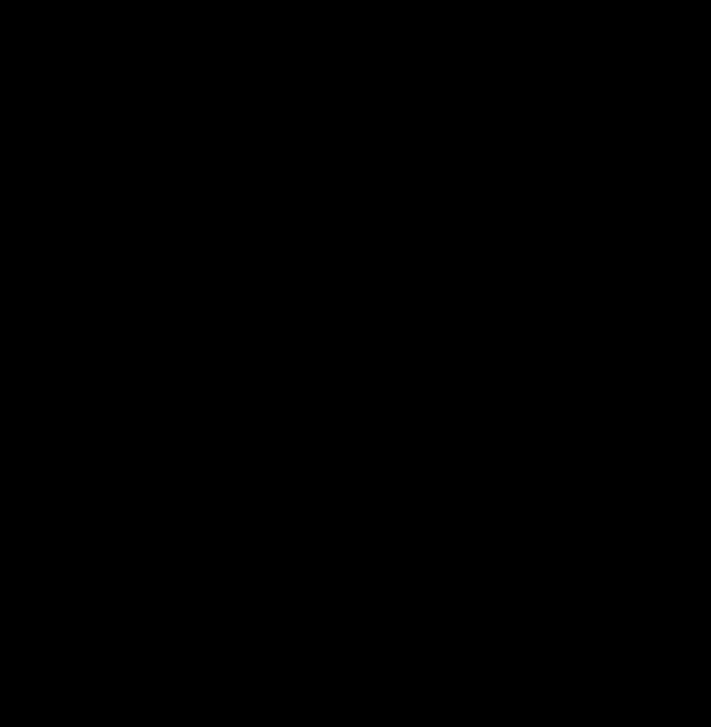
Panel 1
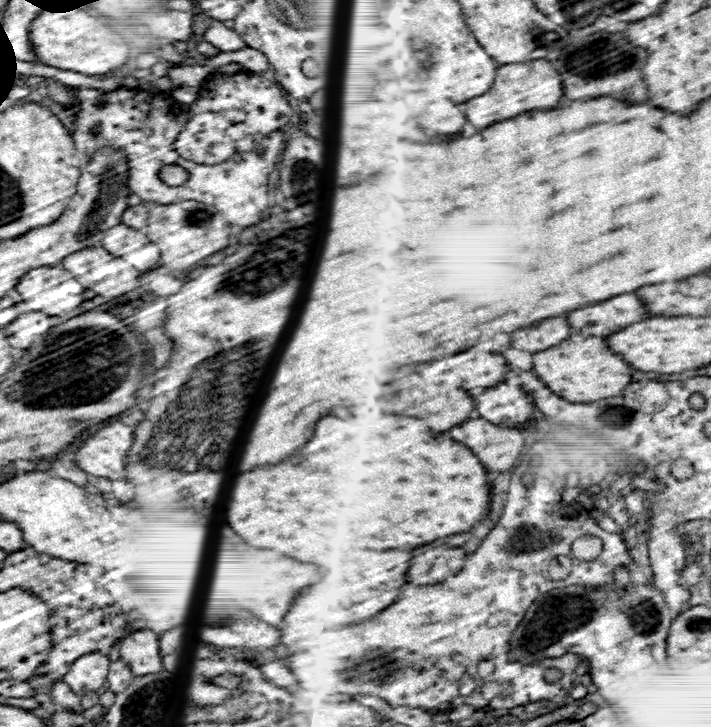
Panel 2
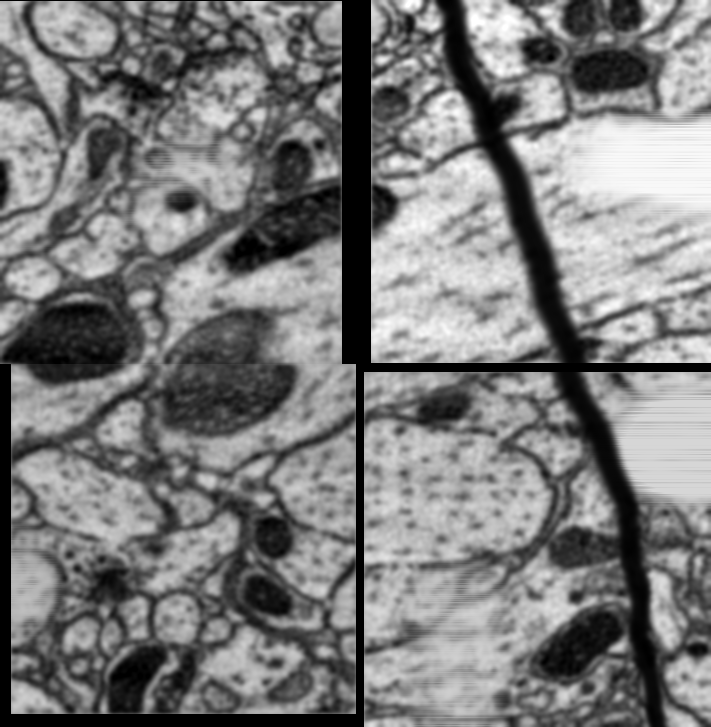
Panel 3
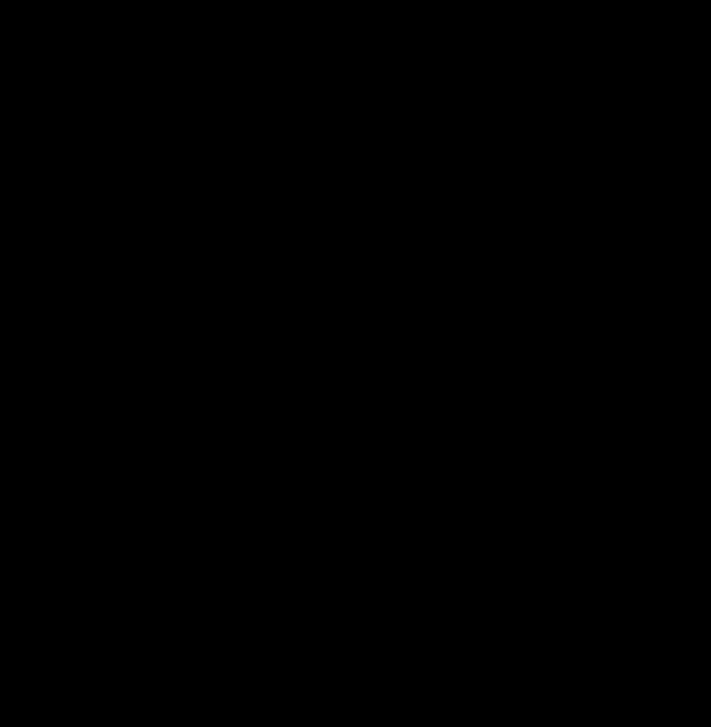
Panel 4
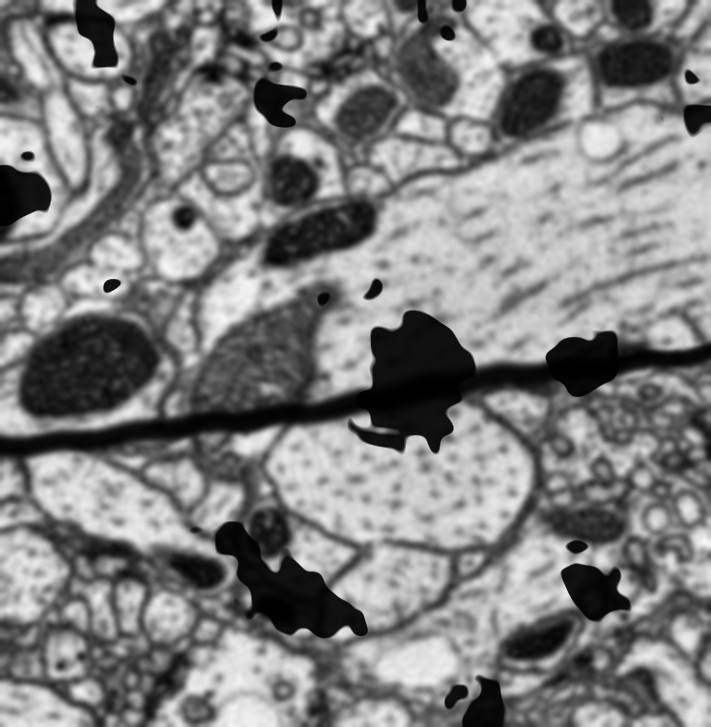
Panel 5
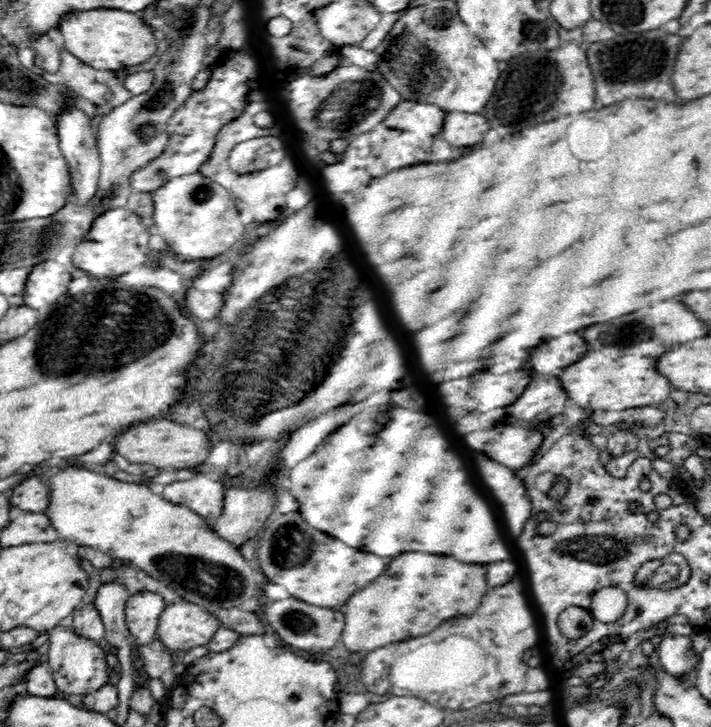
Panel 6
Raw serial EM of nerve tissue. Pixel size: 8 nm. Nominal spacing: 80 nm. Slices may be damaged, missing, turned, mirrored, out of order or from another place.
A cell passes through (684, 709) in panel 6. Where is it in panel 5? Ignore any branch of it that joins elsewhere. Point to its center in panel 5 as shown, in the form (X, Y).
(708, 722)

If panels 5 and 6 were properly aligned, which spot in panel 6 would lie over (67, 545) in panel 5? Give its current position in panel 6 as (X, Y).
(77, 562)

